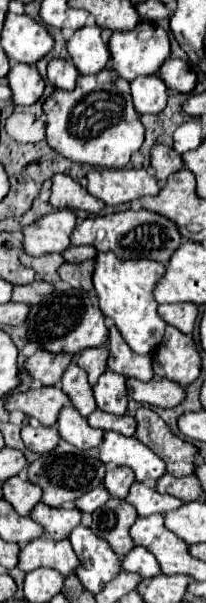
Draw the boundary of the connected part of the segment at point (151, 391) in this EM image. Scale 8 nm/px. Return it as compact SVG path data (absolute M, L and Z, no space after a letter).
M153 377L149 383L139 379L127 379L129 395L137 403L147 403L155 407L177 407L185 399L185 389L175 385L175 381L167 381L163 377Z

